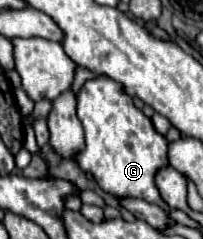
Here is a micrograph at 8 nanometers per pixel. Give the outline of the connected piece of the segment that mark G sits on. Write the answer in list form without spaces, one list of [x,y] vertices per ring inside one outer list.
[[[92,78],[78,92],[78,118],[86,132],[86,144],[74,154],[74,162],[82,172],[90,172],[98,186],[112,196],[134,196],[170,210],[154,184],[158,168],[166,166],[166,138],[160,136],[150,118],[146,118],[130,96],[110,78]]]

